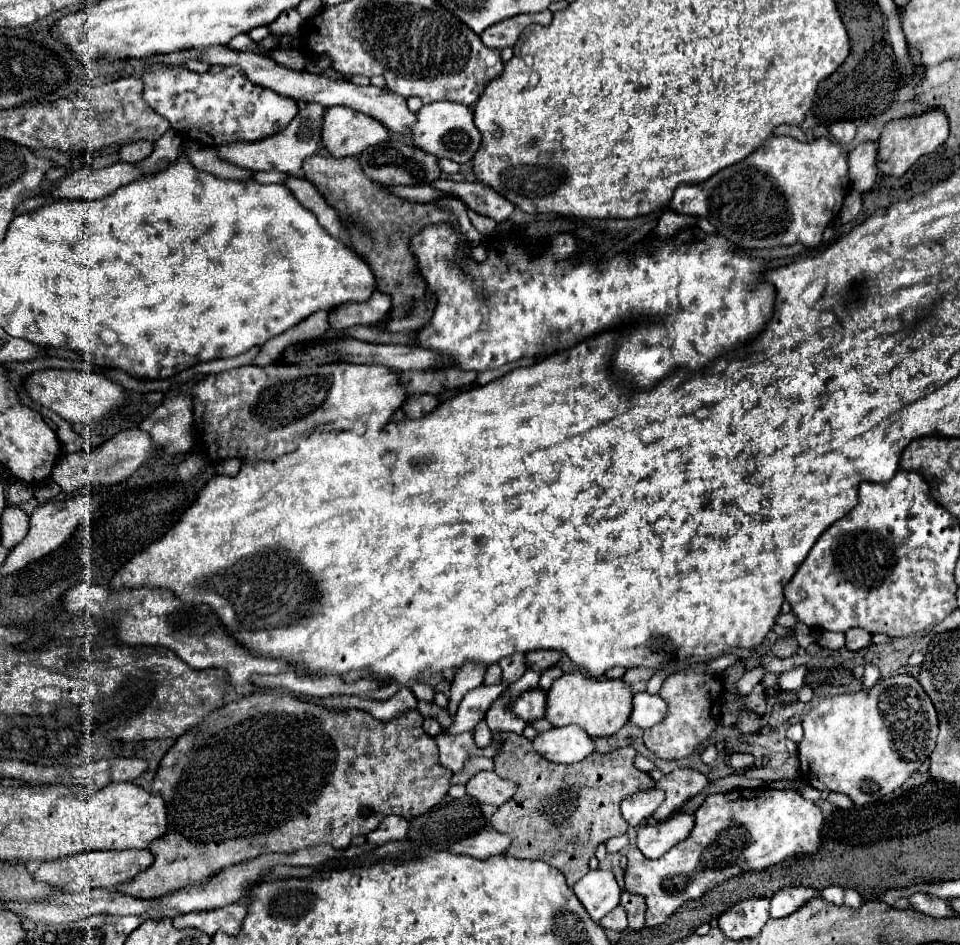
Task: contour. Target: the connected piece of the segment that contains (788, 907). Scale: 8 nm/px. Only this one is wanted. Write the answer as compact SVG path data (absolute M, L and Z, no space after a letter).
M796 886L796 888L784 888L772 898L772 908L770 916L772 918L784 918L796 912L800 906L804 906L810 898L816 898L818 890L806 888L806 886Z

